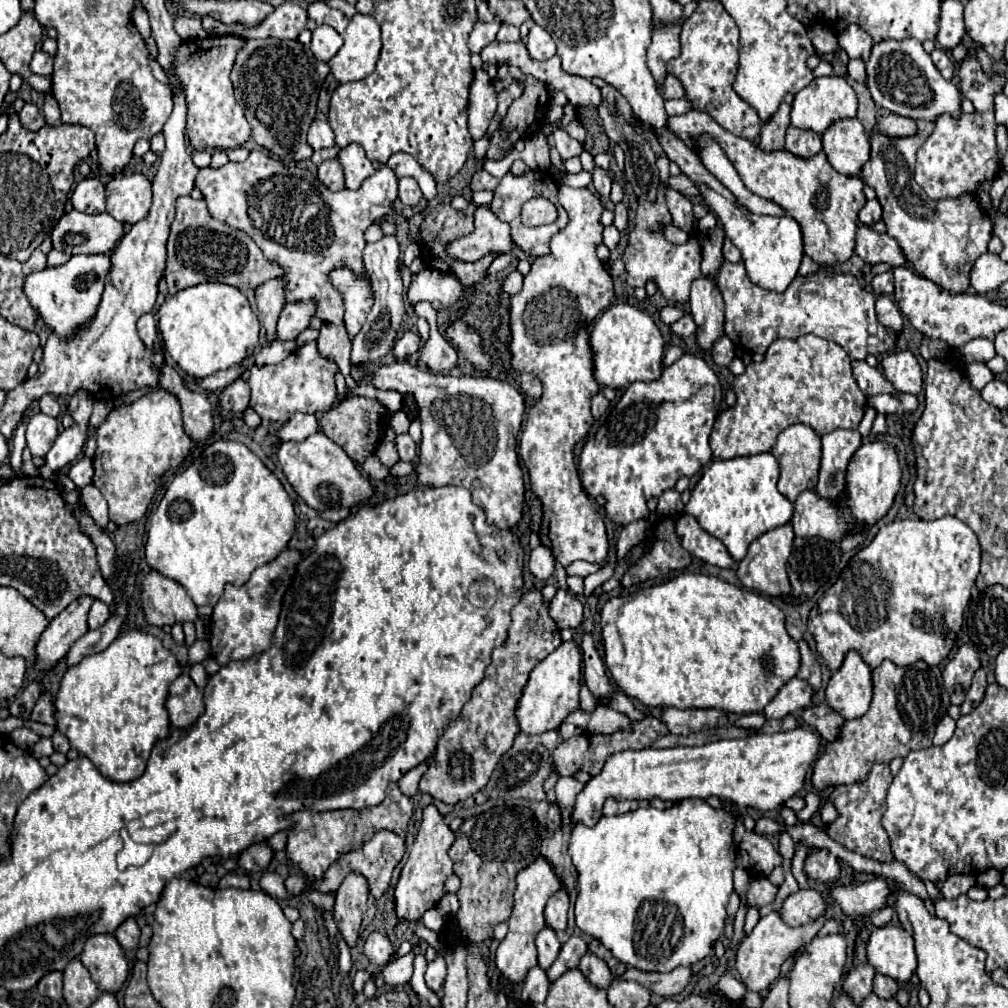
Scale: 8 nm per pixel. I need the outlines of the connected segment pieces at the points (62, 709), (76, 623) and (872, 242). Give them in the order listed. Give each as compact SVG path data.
M140 630L120 634L104 652L86 656L78 666L66 670L58 694L54 698L56 728L68 738L70 746L92 760L98 772L112 782L130 782L142 776L150 750L156 740L170 732L168 712L164 708L168 684L182 672L174 656L162 646L156 636Z
M80 596L50 622L36 646L38 668L50 668L58 660L62 660L70 646L88 632L88 608L92 606L92 602L92 596Z
M860 226L856 234L856 254L868 264L888 264L892 268L904 266L906 256L900 252L900 244L896 238L888 234L878 234L870 226Z

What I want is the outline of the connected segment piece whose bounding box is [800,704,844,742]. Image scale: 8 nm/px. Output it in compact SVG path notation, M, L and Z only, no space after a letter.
M820 704L820 706L810 706L810 708L804 708L804 712L800 714L800 718L804 720L804 724L808 726L814 726L814 730L826 740L834 740L838 736L838 730L844 722L844 718L834 712L828 704Z

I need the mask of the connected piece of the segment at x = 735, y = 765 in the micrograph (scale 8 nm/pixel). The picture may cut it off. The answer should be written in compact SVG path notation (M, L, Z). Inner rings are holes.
M796 728L790 732L776 732L776 734L754 734L750 738L740 740L718 740L704 746L676 746L676 748L642 748L642 750L624 750L608 756L604 762L604 768L600 774L592 776L584 790L576 796L572 822L582 822L584 826L596 824L602 816L602 806L606 798L614 800L686 800L686 798L708 798L718 796L722 800L730 800L738 806L752 806L758 810L774 810L782 802L786 802L790 796L794 796L804 782L804 776L812 764L812 760L818 756L820 750L820 736L806 728Z

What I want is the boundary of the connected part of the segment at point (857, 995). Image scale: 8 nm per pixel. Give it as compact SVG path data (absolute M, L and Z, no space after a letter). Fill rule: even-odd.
M856 964L856 968L842 982L842 990L858 1006L872 992L872 980L874 980L874 968L870 964Z

